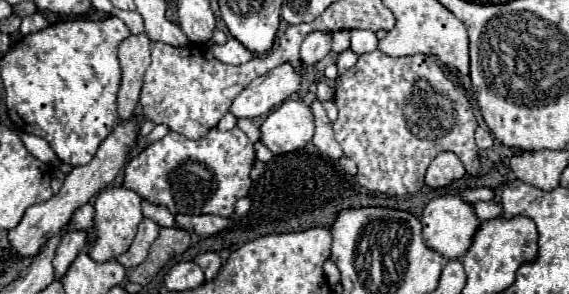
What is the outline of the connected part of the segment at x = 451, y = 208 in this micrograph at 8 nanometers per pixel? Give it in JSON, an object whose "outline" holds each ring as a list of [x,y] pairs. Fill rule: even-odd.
{"outline":[[[440,196],[440,198],[430,200],[422,212],[420,222],[422,222],[422,238],[424,238],[426,246],[432,248],[434,252],[438,252],[446,260],[456,260],[456,258],[464,256],[464,252],[468,250],[470,240],[480,224],[478,218],[474,216],[472,204],[462,202],[458,196]]]}

